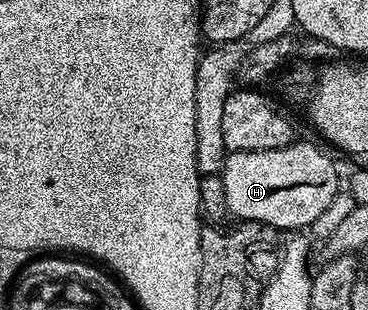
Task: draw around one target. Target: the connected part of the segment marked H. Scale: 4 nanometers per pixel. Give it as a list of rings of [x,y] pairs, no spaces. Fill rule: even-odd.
[[[300,141],[279,149],[229,152],[219,182],[225,190],[225,203],[237,221],[264,223],[281,233],[296,227],[312,228],[339,190],[332,157],[324,155],[315,144]]]

